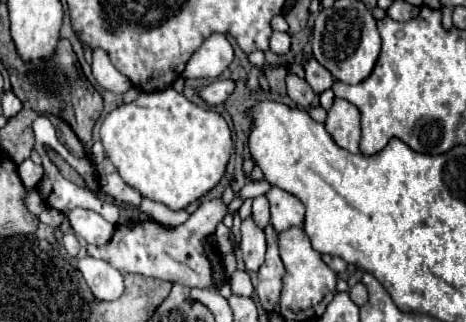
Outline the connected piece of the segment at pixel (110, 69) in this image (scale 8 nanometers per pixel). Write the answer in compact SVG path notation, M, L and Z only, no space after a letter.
M95 49L93 51L93 77L95 81L113 93L125 93L127 89L131 89L131 83L127 77L123 77L119 71L115 71L115 67L109 61L107 51L103 49Z

